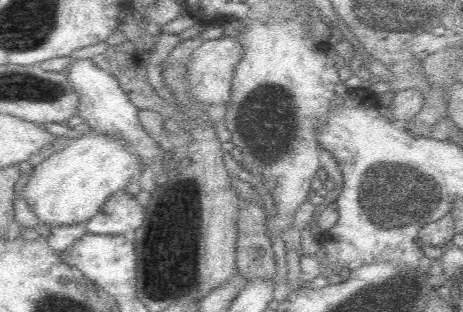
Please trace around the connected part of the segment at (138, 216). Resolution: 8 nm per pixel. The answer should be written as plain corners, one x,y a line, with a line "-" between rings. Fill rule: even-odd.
125,190
115,192
115,196
109,196
103,208
91,216
91,220
85,222
87,234
127,234
131,230
137,230
143,222
143,210
135,196
127,194

